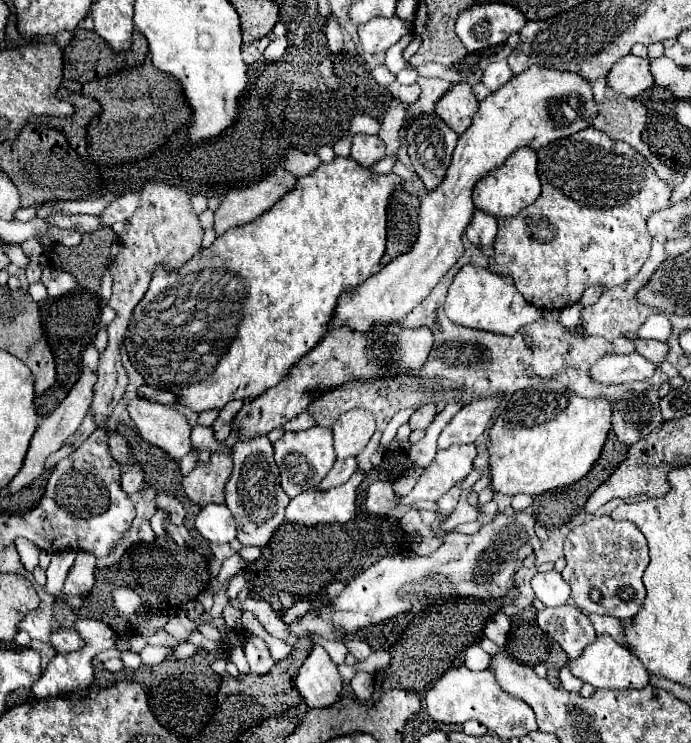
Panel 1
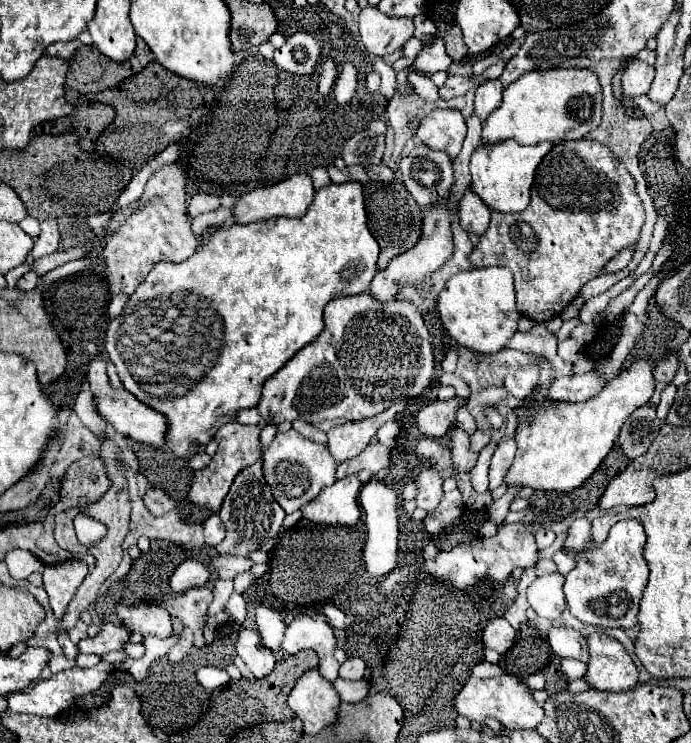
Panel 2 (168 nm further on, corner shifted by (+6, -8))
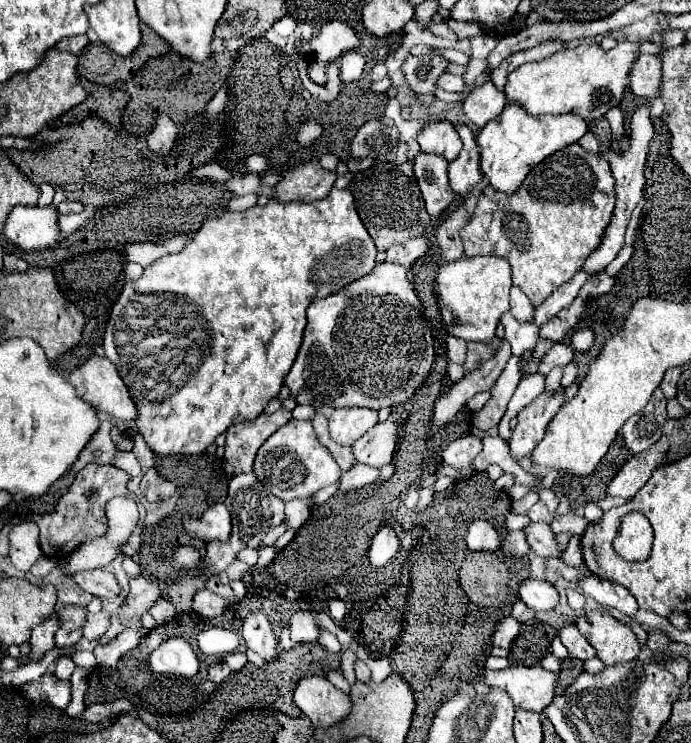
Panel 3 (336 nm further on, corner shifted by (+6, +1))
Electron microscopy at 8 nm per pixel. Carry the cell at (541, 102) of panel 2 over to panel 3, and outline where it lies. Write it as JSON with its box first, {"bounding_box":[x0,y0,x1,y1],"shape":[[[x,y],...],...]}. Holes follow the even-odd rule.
{"bounding_box":[504,43,638,121],"shape":[[[618,43],[614,49],[604,51],[600,45],[582,45],[562,49],[548,59],[532,61],[508,75],[504,95],[508,103],[518,103],[528,115],[566,115],[574,113],[584,121],[596,121],[606,115],[612,105],[618,105],[624,89],[628,87],[628,71],[638,57],[636,43]]]}

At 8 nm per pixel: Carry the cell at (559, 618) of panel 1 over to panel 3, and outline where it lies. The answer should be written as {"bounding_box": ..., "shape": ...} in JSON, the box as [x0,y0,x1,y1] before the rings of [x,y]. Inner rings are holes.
{"bounding_box":[558,625,596,661],"shape":[[[564,625],[558,629],[558,637],[560,641],[566,645],[566,649],[570,651],[570,657],[576,657],[580,661],[592,659],[596,657],[594,647],[588,643],[588,639],[578,631],[576,625]]]}

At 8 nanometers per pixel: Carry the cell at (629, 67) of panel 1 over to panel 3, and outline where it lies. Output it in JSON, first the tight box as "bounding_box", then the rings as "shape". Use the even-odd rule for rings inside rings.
{"bounding_box":[630,55,660,97],"shape":[[[640,55],[630,69],[630,89],[640,97],[654,95],[660,87],[660,77],[660,59],[656,55]]]}

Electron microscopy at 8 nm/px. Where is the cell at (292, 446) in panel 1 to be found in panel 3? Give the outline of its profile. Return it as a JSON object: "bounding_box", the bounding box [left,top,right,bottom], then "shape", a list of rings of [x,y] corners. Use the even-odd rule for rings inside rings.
{"bounding_box":[254,419,342,501],"shape":[[[290,419],[258,449],[254,473],[270,493],[280,497],[282,501],[292,501],[312,497],[318,489],[332,485],[342,471],[330,451],[318,441],[312,423]]]}

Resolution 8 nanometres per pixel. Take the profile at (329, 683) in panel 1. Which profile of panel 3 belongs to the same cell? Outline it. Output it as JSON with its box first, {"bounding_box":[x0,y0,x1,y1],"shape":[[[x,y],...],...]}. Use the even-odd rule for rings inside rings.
{"bounding_box":[294,675,350,727],"shape":[[[306,675],[294,689],[294,703],[310,717],[314,727],[330,727],[350,713],[350,697],[336,689],[324,675]]]}

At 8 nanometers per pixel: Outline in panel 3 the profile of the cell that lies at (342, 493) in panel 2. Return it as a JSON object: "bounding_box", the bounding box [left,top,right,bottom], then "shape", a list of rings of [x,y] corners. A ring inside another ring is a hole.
{"bounding_box":[338,463,380,493],"shape":[[[357,463],[340,475],[340,479],[338,479],[338,493],[348,493],[348,491],[354,491],[354,489],[360,489],[360,487],[376,481],[378,475],[380,475],[378,469]]]}

